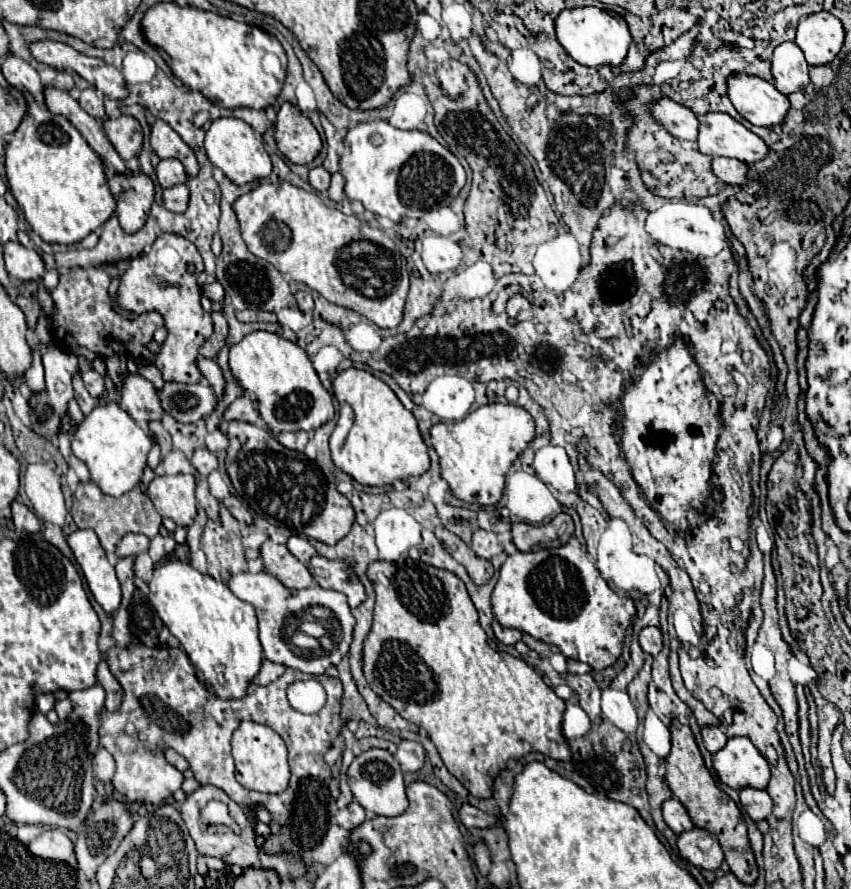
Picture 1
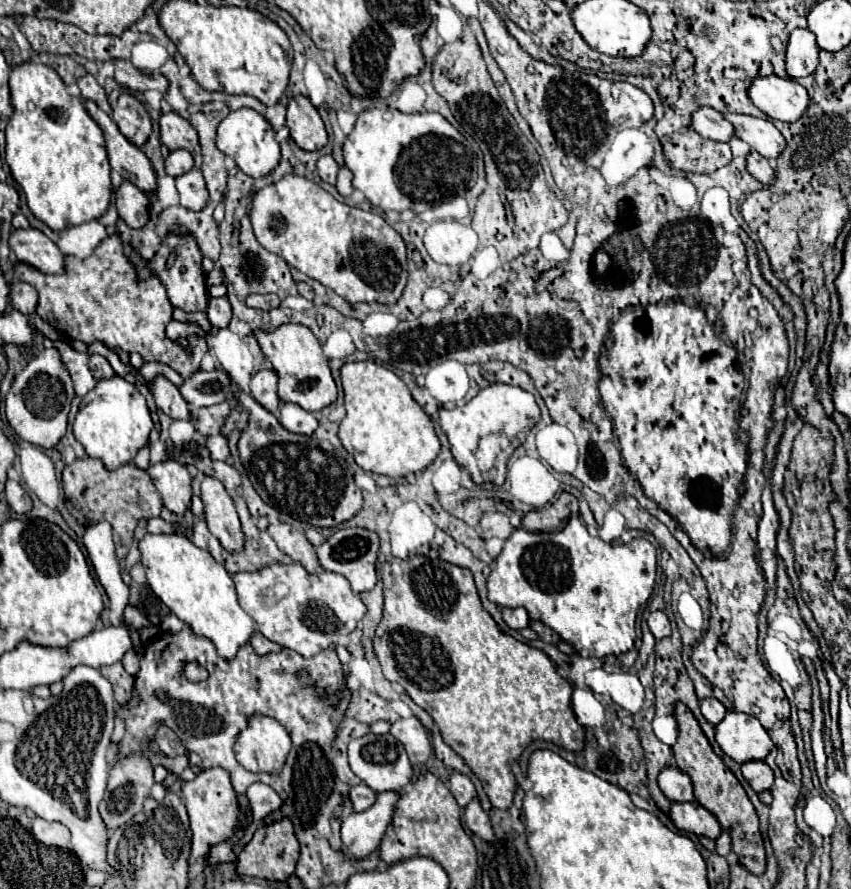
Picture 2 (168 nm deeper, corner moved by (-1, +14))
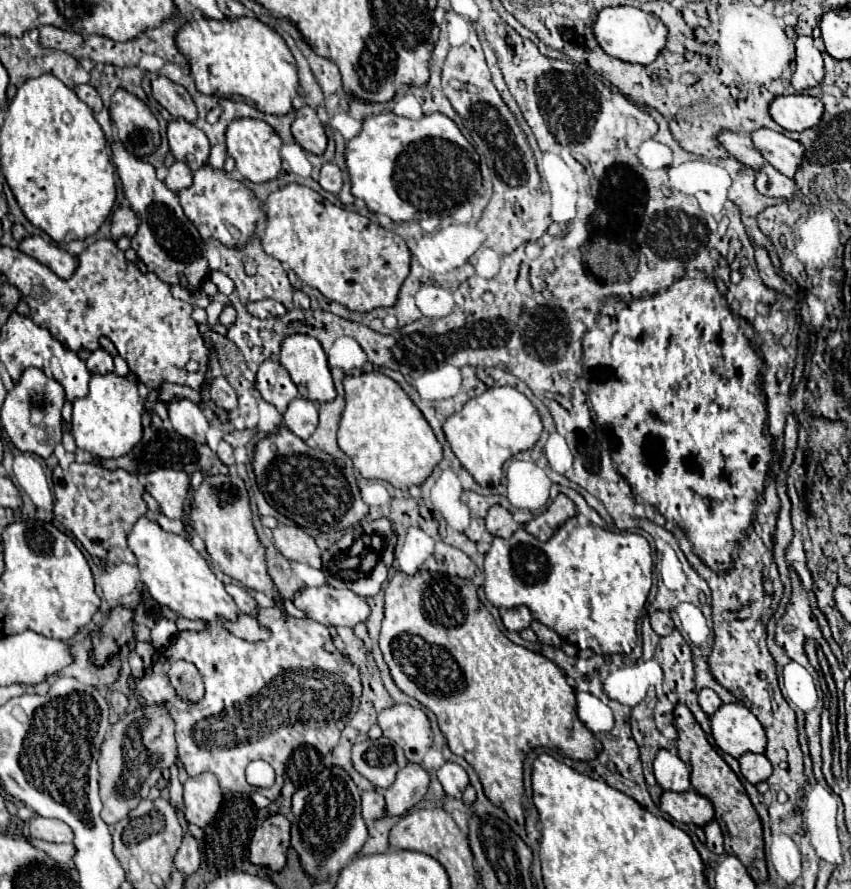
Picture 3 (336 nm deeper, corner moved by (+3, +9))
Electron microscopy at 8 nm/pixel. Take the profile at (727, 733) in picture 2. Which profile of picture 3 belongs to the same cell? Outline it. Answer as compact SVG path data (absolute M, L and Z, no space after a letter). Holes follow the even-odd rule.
M739 702L721 704L711 716L711 728L717 746L735 758L745 752L765 752L767 738L761 722Z

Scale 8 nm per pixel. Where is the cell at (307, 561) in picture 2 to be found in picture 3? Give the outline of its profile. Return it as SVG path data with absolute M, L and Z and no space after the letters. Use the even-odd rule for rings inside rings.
M283 524L273 530L273 542L277 550L295 562L303 562L311 568L321 568L321 550L315 540L295 524Z

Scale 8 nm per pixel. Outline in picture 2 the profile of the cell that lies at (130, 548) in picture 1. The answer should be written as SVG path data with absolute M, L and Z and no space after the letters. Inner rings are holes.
M161 517L147 521L147 533L173 533L175 525L165 523Z

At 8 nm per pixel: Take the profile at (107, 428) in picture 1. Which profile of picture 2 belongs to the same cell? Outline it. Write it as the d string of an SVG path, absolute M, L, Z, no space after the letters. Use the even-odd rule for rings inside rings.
M121 377L99 381L97 387L83 397L73 423L75 439L85 447L91 459L103 461L105 469L119 469L119 465L127 465L137 455L137 451L147 445L151 429L153 421L145 397L133 383L127 383Z

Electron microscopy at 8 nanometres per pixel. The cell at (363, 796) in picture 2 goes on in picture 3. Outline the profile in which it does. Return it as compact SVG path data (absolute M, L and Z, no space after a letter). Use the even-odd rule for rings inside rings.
M369 790L369 792L363 792L361 798L363 798L363 802L361 802L363 818L365 818L367 822L379 820L379 818L383 818L383 816L387 814L387 810L385 810L385 798L383 798L381 792Z

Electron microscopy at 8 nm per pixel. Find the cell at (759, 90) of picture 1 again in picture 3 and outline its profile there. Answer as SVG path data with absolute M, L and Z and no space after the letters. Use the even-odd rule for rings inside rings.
M809 94L779 96L771 104L771 116L781 128L803 132L821 122L823 102Z

